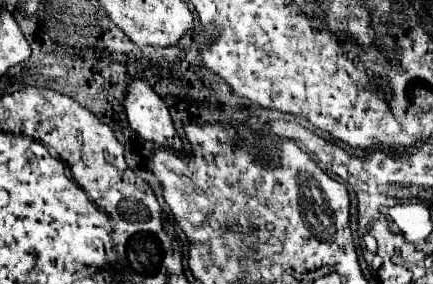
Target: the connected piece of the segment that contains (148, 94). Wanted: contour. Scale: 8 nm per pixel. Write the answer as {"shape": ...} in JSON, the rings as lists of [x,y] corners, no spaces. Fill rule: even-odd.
{"shape":[[[130,81],[126,95],[126,115],[130,127],[144,141],[174,149],[176,153],[184,151],[182,139],[178,137],[172,125],[172,117],[168,113],[166,103],[154,93],[154,89],[146,81]]]}

